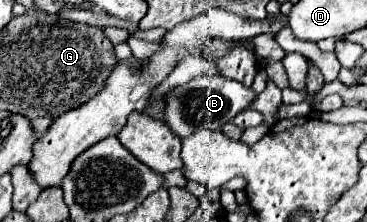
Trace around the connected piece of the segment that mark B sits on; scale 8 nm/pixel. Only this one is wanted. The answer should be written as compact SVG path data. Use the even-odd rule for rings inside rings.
M215 75L215 77L195 77L193 81L185 83L185 85L177 85L173 87L167 95L165 95L165 109L163 109L163 121L171 127L171 131L175 135L179 135L181 139L199 131L199 129L213 129L219 131L229 119L233 119L237 113L241 113L257 95L243 87L239 81L223 77L223 75Z

